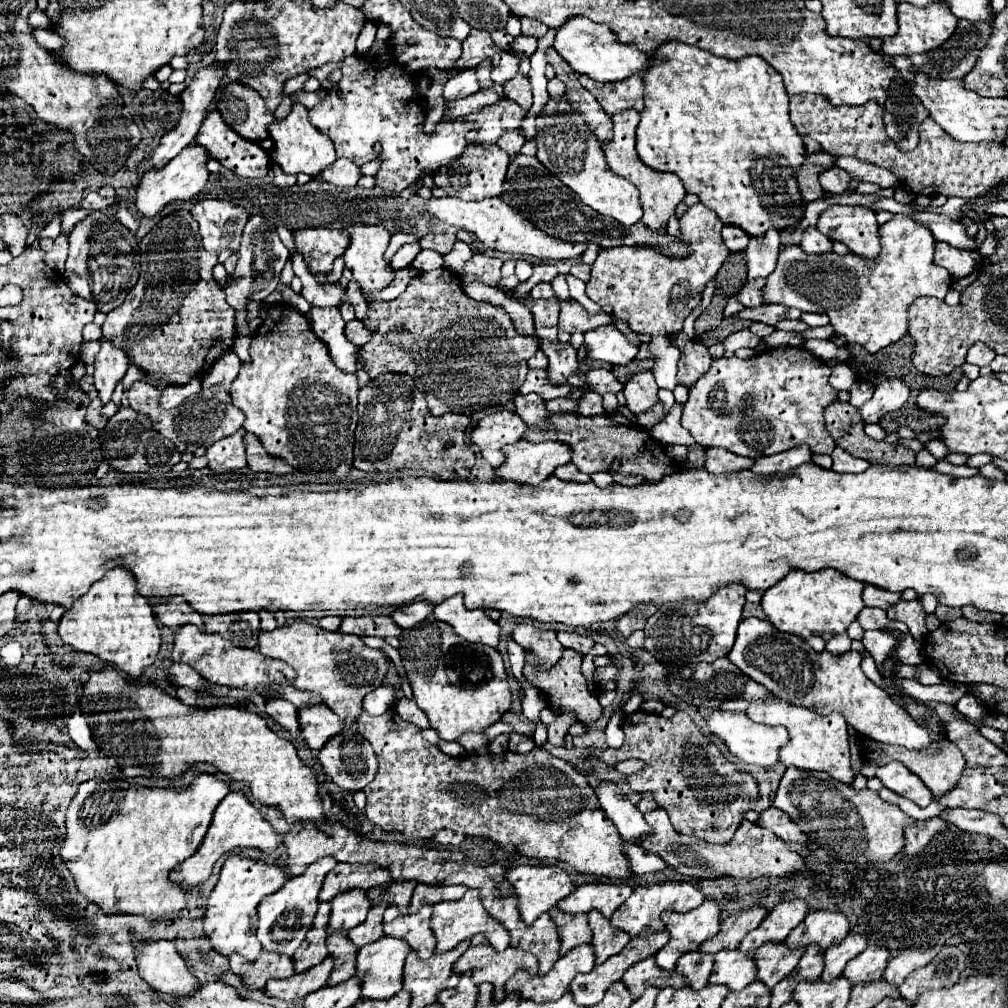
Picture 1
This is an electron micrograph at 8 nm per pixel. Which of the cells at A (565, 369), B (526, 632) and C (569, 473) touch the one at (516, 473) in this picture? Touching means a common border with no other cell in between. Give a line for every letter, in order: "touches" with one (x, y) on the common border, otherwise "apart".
A: apart
B: apart
C: touches (561, 466)

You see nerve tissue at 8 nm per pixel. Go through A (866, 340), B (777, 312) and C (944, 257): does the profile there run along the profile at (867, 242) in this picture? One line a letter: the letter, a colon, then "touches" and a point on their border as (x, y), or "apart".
A: touches (877, 254)
B: apart
C: apart

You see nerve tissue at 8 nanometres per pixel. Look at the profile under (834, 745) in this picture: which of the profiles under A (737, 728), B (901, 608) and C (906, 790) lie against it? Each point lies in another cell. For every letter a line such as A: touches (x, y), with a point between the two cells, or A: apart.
A: touches (772, 724)
B: apart
C: apart

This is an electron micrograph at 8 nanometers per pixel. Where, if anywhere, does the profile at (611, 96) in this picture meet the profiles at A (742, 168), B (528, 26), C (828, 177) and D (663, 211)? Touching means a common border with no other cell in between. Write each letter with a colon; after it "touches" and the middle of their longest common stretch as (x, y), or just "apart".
A: touches (643, 91)
B: apart
C: apart
D: touches (626, 109)

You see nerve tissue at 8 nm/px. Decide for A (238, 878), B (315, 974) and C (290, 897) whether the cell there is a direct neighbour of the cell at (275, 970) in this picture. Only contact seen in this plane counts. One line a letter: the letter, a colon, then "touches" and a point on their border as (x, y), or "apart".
A: touches (254, 960)
B: touches (278, 978)
C: touches (278, 952)

